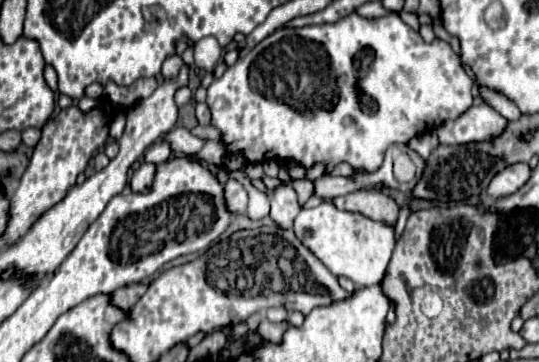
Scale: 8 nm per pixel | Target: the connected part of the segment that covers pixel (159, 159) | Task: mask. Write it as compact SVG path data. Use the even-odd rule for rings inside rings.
M160 141L160 143L154 143L154 145L146 151L144 161L158 165L158 163L164 163L166 159L170 159L170 155L172 155L172 149L170 149L168 141Z

